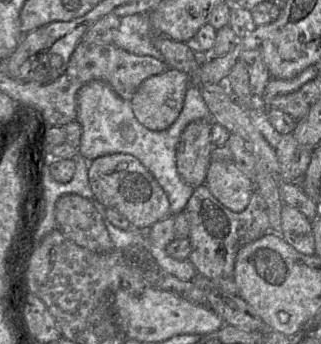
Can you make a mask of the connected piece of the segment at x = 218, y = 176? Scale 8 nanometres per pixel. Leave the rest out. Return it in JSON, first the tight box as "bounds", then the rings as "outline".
{"bounds":[204,160,256,213],"outline":[[[211,160],[204,184],[221,204],[235,213],[246,209],[256,190],[253,180],[240,171],[234,162]]]}

